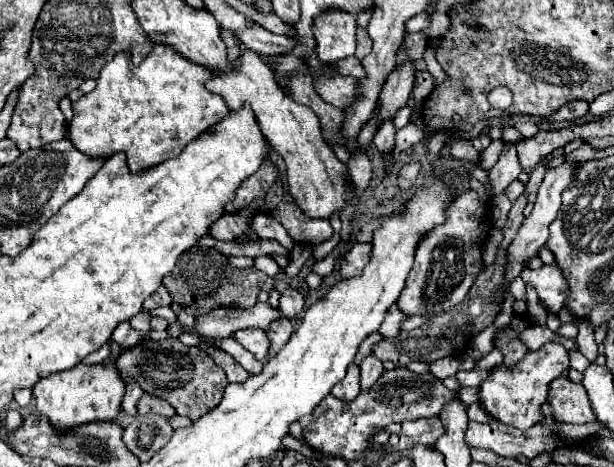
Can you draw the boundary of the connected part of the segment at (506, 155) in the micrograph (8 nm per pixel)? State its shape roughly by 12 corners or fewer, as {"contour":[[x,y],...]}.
{"contour":[[516,145],[502,149],[488,171],[494,195],[520,175]]}

